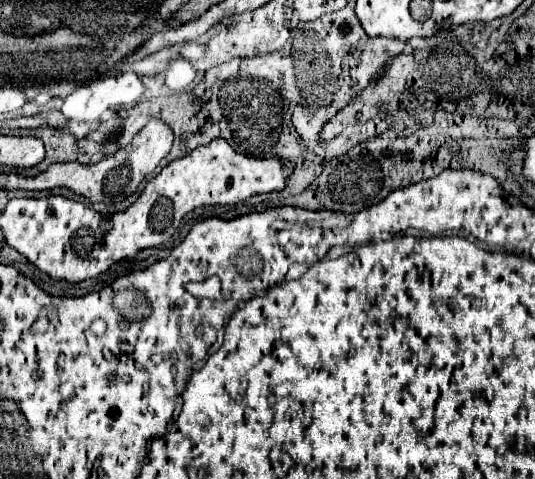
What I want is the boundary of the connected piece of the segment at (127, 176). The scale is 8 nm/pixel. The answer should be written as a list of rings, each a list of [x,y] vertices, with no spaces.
[[[152,119],[136,137],[134,141],[120,149],[116,155],[106,157],[96,165],[80,165],[80,163],[54,163],[48,171],[32,177],[32,191],[50,191],[54,187],[68,187],[76,195],[84,197],[90,205],[94,203],[122,203],[130,197],[138,185],[158,167],[158,163],[170,153],[172,149],[172,131],[166,123]]]

